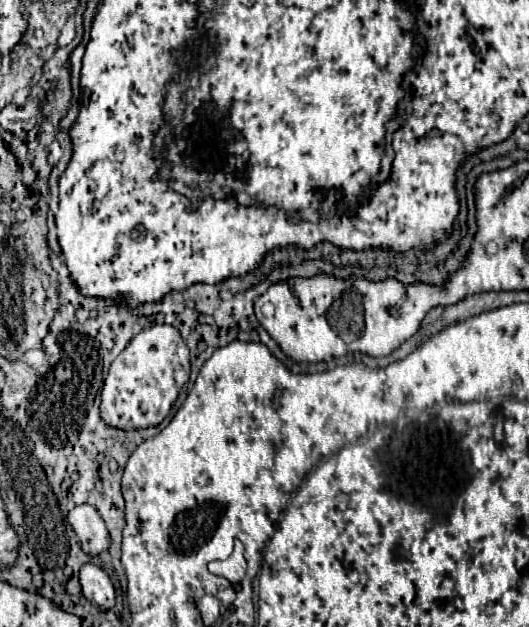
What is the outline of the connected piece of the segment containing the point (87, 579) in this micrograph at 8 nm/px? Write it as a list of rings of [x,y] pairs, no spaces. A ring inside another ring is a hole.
[[[84,564],[80,568],[80,582],[82,582],[82,592],[84,596],[100,606],[102,610],[110,610],[114,608],[114,598],[116,598],[116,592],[114,592],[114,584],[110,580],[110,576],[96,564]]]

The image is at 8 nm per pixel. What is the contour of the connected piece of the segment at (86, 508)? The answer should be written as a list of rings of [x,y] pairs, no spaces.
[[[80,504],[68,514],[68,522],[72,524],[82,550],[90,556],[106,552],[110,548],[110,534],[98,510],[90,504]]]

